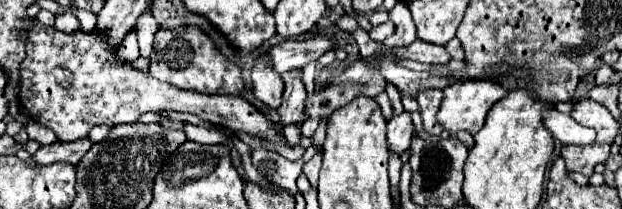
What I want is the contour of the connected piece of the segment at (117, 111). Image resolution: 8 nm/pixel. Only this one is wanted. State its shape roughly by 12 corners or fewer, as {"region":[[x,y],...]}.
{"region":[[28,33],[20,103],[60,141],[194,113],[284,145],[242,97],[116,61],[98,33]]}

